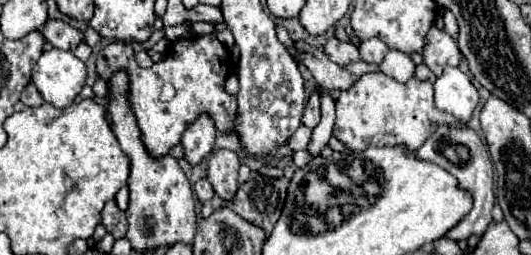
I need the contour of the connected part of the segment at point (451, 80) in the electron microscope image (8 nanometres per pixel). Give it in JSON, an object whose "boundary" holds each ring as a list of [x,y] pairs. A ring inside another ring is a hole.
{"boundary":[[[445,67],[443,75],[433,83],[435,107],[451,113],[455,119],[467,123],[477,107],[479,93],[471,79],[457,67]]]}

